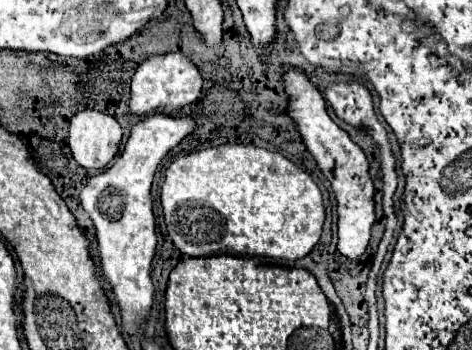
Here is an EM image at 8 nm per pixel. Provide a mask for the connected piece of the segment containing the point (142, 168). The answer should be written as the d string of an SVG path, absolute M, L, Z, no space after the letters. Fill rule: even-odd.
M154 112L152 116L140 120L130 130L130 138L128 138L126 148L120 154L120 158L106 172L90 178L88 184L80 192L82 206L90 214L92 222L96 226L102 270L104 270L106 280L112 284L112 290L114 290L116 300L118 300L120 310L122 310L122 326L128 334L138 334L142 330L142 326L148 320L152 296L154 296L154 284L150 280L150 268L152 268L158 240L156 240L156 222L154 222L152 196L150 196L152 180L154 180L154 174L156 174L160 160L168 154L168 150L178 146L194 130L196 130L196 120L190 116L172 116L172 114L164 114L164 112Z

